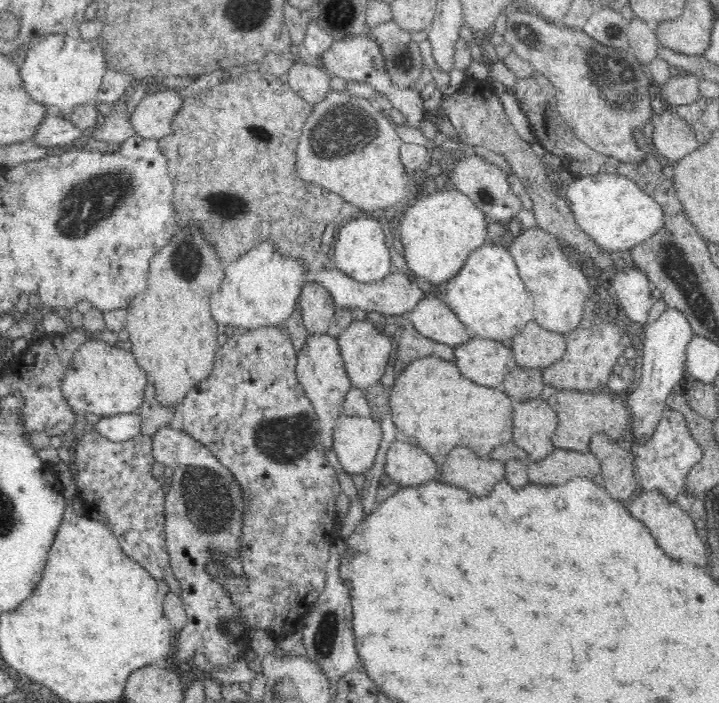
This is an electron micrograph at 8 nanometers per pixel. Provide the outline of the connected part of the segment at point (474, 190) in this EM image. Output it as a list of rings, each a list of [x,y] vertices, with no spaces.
[[[468,152],[463,159],[456,162],[449,177],[449,185],[470,197],[476,203],[476,207],[486,213],[489,220],[507,223],[521,210],[520,199],[510,188],[507,174],[500,167],[490,164],[473,152]]]

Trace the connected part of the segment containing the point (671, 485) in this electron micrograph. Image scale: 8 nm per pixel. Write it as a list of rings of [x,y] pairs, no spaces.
[[[666,406],[652,438],[646,442],[633,442],[633,466],[636,480],[639,482],[641,491],[660,491],[670,501],[676,500],[686,484],[686,476],[692,470],[694,464],[702,458],[702,447],[693,439],[688,429],[686,416]]]

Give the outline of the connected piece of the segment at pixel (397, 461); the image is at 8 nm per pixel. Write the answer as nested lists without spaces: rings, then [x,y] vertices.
[[[401,436],[388,449],[384,472],[391,482],[402,487],[439,478],[438,467],[426,451],[420,445],[412,446]]]

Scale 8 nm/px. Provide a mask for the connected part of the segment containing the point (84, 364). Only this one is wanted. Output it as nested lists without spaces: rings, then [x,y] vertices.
[[[87,342],[76,350],[72,365],[64,373],[61,389],[67,403],[76,412],[94,413],[99,417],[134,413],[142,405],[144,388],[148,385],[148,377],[144,377],[144,373],[134,354],[107,342]]]

